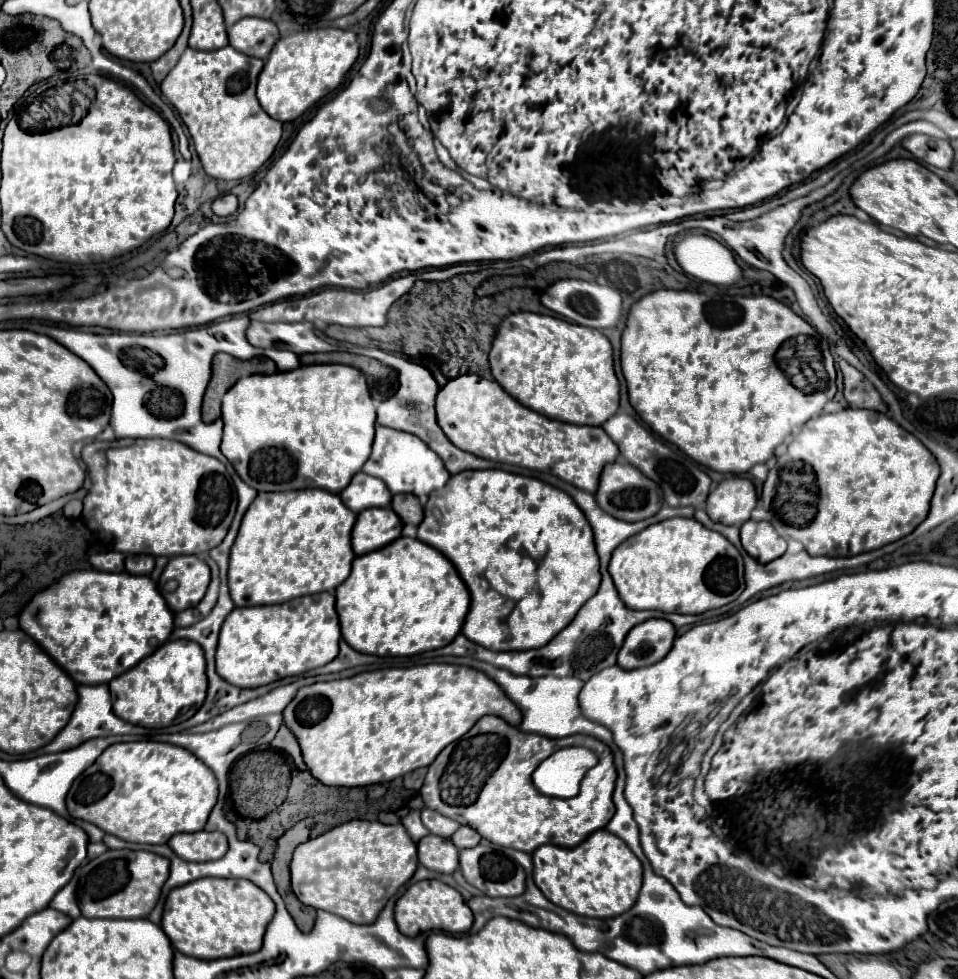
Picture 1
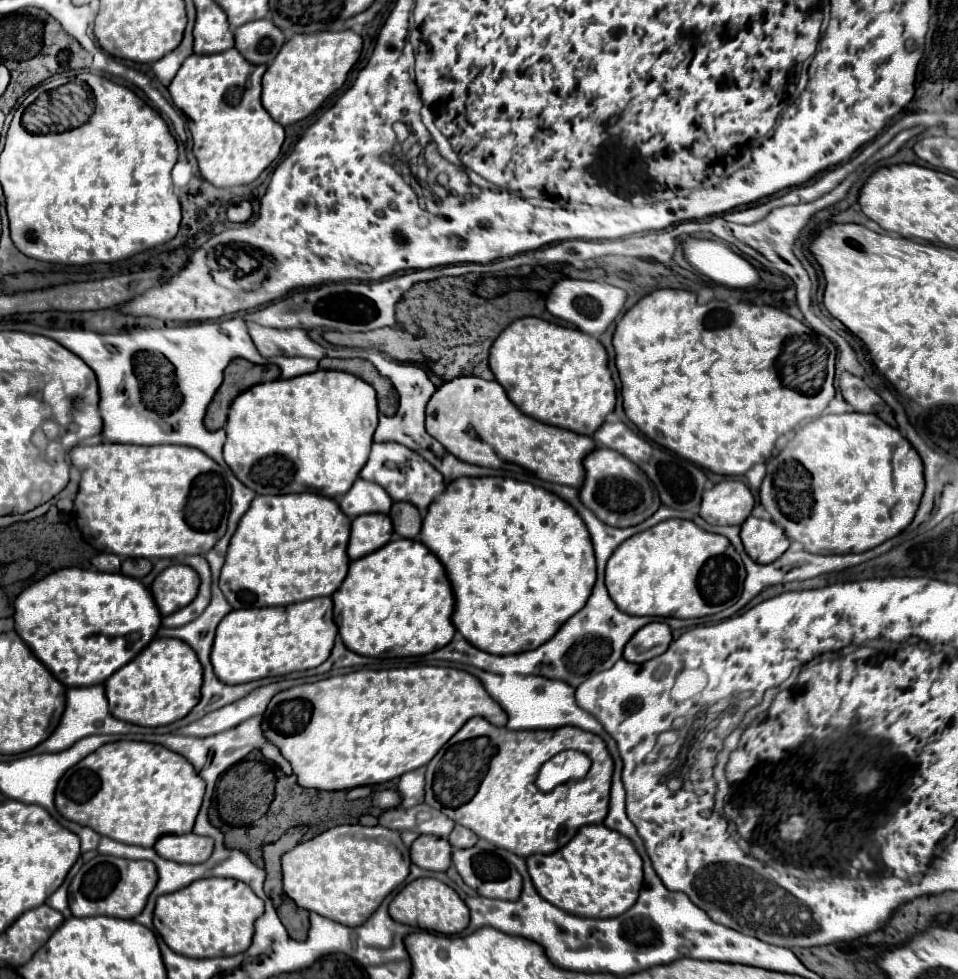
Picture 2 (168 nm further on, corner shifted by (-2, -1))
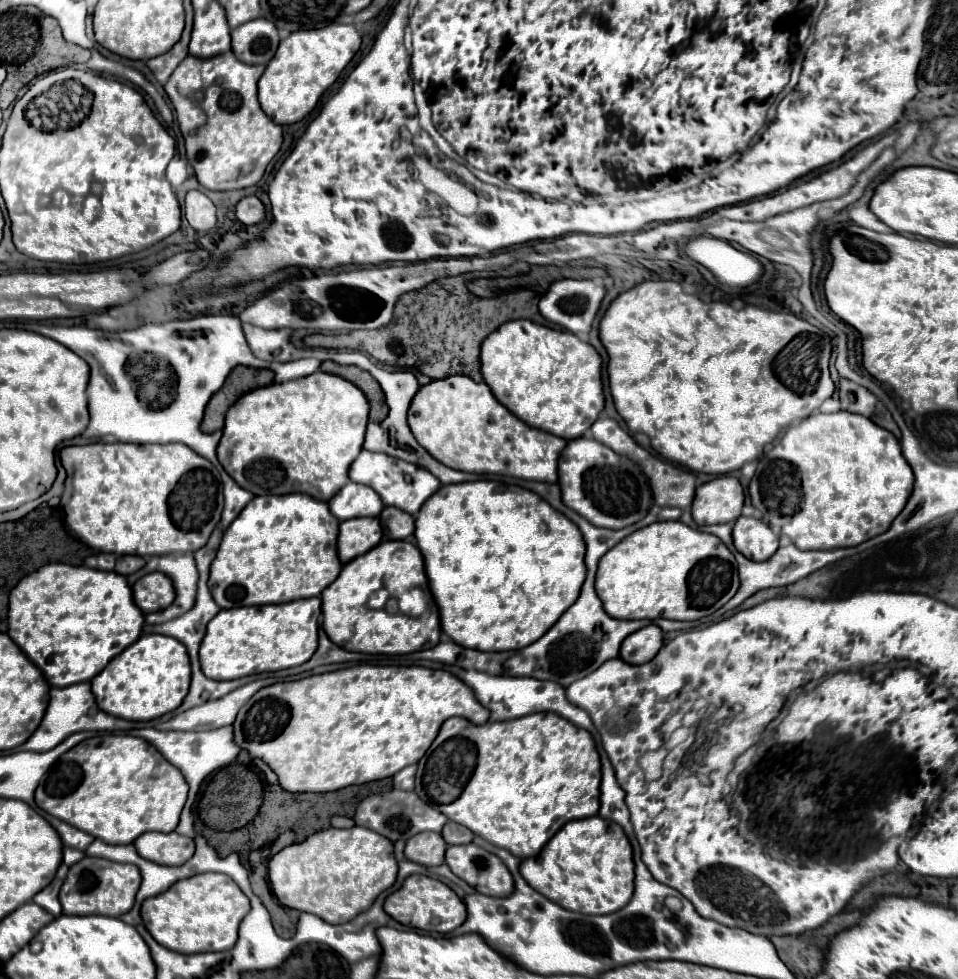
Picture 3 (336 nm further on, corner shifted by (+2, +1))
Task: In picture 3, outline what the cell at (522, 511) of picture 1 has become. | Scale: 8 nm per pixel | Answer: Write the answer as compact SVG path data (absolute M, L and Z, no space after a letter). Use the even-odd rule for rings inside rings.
M472 481L472 483L458 483L458 485L442 485L442 489L438 489L438 493L434 493L434 497L430 497L430 501L426 501L426 505L422 505L422 509L418 511L414 535L416 535L416 545L424 557L424 569L426 569L430 591L440 609L442 631L444 635L448 635L454 643L462 647L470 647L478 651L512 651L512 649L522 649L534 643L560 619L560 615L570 605L574 605L574 601L580 595L582 583L586 579L586 565L584 565L586 547L584 547L580 529L562 513L552 509L542 497L516 485L506 485L498 481Z

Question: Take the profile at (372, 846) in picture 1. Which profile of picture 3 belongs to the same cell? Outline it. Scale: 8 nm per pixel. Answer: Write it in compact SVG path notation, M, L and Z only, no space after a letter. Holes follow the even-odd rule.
M326 829L302 843L278 851L268 861L268 877L274 895L284 907L306 911L332 925L352 921L396 881L398 863L392 841L366 829Z

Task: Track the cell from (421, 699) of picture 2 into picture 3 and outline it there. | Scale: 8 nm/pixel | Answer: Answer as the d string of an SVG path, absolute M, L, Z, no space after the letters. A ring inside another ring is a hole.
M354 665L332 673L262 687L238 711L232 727L234 743L246 749L250 757L262 759L278 775L282 789L290 793L326 793L348 785L386 779L410 763L418 763L438 735L440 725L450 717L466 717L468 721L482 725L488 721L488 715L490 713L478 703L472 689L448 671Z

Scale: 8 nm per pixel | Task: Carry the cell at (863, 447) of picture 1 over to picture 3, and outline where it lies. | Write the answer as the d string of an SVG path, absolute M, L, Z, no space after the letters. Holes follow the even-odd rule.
M838 411L830 415L816 413L806 417L798 427L790 427L782 441L758 461L748 493L752 505L762 513L762 519L782 535L788 535L798 549L829 550L856 547L884 533L904 509L912 485L914 475L902 455L898 439L862 415Z

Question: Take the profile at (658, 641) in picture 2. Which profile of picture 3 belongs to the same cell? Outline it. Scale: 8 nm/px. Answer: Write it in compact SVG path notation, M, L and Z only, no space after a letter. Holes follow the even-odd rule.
M648 625L624 639L620 647L620 659L630 665L642 665L650 661L660 651L660 647L662 647L662 629L656 625Z

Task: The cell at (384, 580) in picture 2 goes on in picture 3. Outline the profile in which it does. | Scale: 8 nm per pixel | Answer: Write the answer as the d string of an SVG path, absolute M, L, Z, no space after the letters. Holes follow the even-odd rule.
M384 541L362 557L346 563L336 581L322 591L322 617L322 627L330 641L358 653L406 655L434 647L440 641L438 607L428 589L422 555L410 541Z

